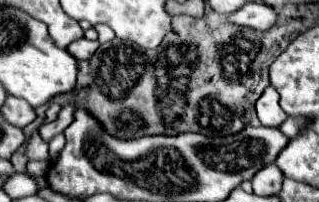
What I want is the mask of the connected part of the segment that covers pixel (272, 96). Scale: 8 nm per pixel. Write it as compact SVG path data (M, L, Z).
M268 86L264 90L264 94L258 98L256 112L258 112L258 120L260 120L262 126L278 128L288 118L286 112L280 108L278 100L280 100L280 96L278 96L278 92L272 86Z

